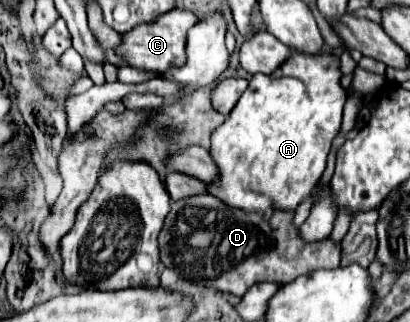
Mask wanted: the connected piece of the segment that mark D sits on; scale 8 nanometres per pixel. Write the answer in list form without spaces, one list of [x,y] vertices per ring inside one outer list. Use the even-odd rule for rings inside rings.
[[[208,193],[172,201],[172,209],[158,235],[160,261],[200,287],[214,287],[238,297],[254,283],[270,281],[286,285],[316,269],[338,267],[340,245],[330,239],[304,243],[292,225],[292,217],[292,213],[276,211],[270,221],[264,221],[258,213],[244,213],[222,205],[220,199]]]

